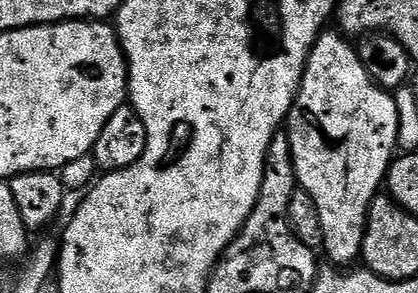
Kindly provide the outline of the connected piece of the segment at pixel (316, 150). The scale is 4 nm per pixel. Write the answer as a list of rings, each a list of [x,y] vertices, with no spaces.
[[[322,32],[309,52],[305,74],[287,118],[287,132],[293,166],[297,172],[297,184],[307,191],[307,195],[311,195],[311,199],[315,199],[315,207],[319,207],[319,220],[323,223],[323,253],[333,260],[330,262],[334,266],[349,267],[361,256],[369,208],[382,192],[389,166],[393,164],[398,152],[401,113],[393,98],[396,96],[390,90],[380,89],[371,75],[367,75],[354,42],[352,45],[349,42],[352,40],[340,32],[329,32]]]

